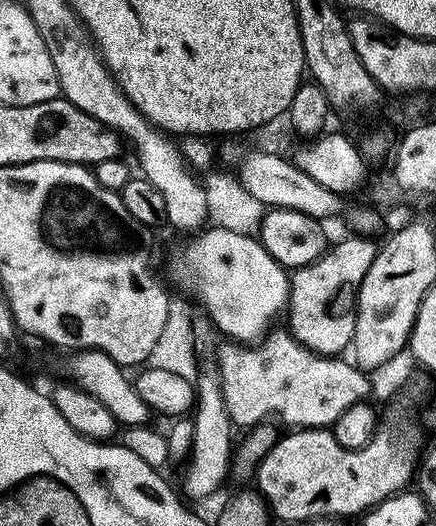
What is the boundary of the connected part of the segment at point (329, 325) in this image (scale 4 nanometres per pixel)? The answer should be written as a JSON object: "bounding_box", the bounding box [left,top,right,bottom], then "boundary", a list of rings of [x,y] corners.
{"bounding_box":[288,236,378,358],"boundary":[[[348,236],[338,246],[330,245],[325,254],[317,262],[301,269],[294,269],[293,283],[289,286],[289,323],[288,329],[294,338],[305,349],[322,358],[335,358],[352,347],[357,323],[357,297],[361,291],[363,280],[367,280],[367,272],[371,272],[371,264],[377,259],[378,243],[371,238]]]}

